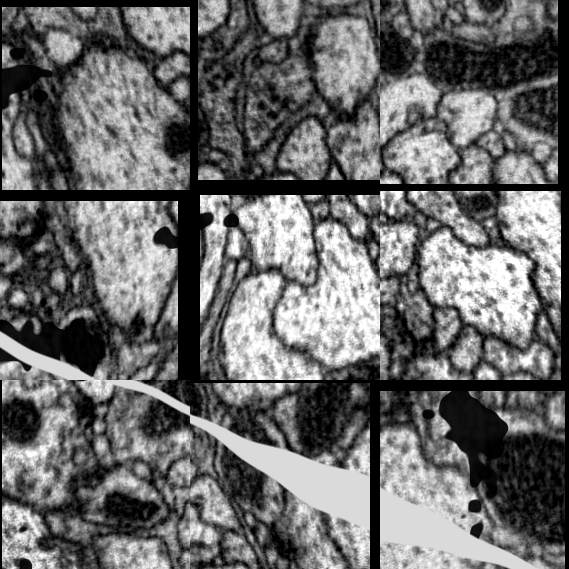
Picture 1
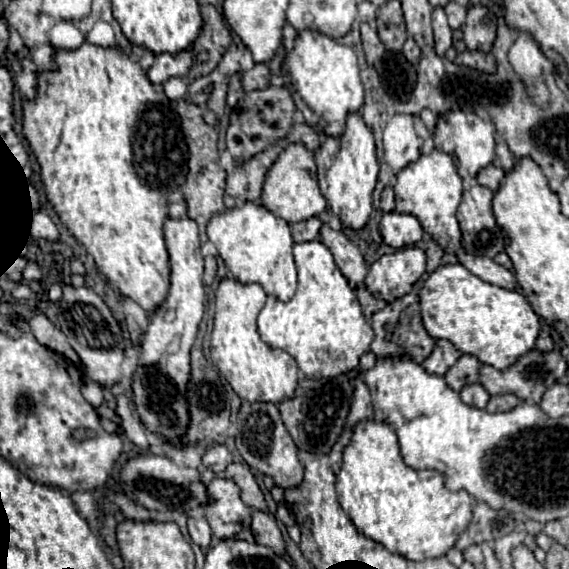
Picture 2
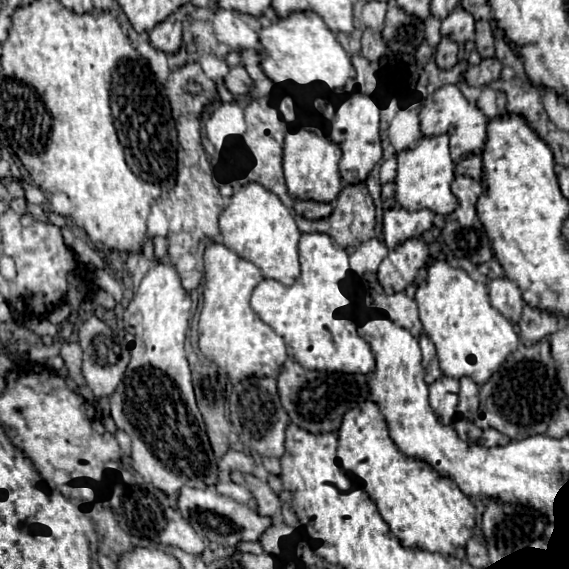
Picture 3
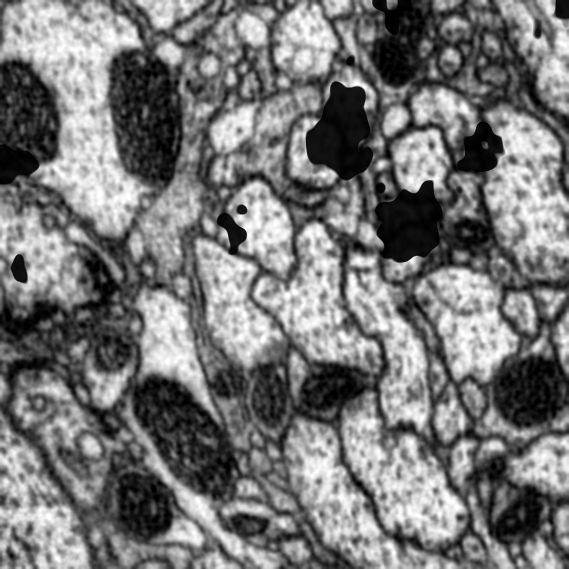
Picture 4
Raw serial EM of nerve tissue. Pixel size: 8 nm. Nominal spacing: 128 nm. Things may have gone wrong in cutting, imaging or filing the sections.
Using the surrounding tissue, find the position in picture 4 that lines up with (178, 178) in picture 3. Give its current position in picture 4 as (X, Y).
(177, 185)

